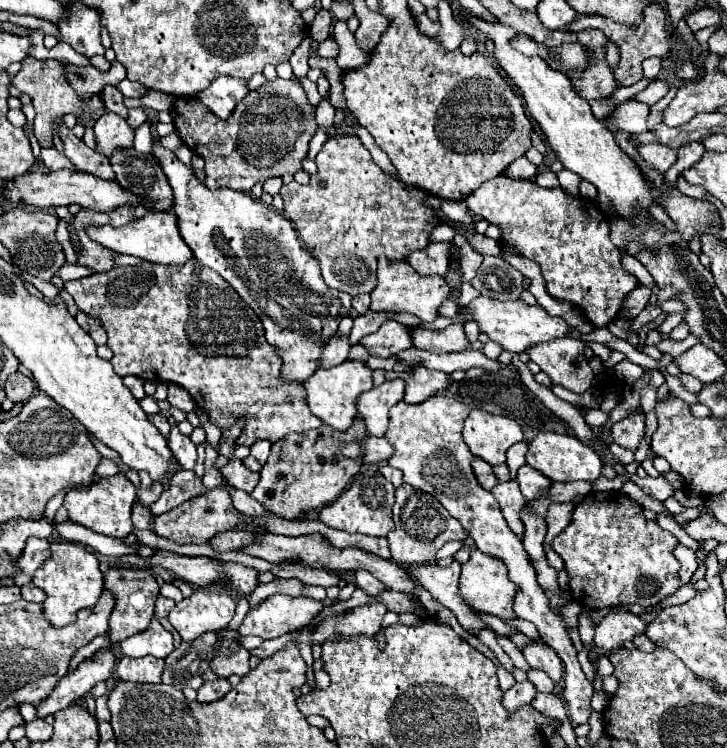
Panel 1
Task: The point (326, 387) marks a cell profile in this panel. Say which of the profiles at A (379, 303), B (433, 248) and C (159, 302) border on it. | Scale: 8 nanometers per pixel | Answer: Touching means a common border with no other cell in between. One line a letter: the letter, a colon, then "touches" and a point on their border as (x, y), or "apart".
A: apart
B: apart
C: touches (309, 406)

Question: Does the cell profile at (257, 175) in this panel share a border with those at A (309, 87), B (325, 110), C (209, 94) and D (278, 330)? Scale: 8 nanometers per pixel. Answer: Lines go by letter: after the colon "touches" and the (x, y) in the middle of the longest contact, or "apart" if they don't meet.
A: touches (305, 93)
B: touches (315, 118)
C: touches (214, 113)
D: touches (226, 187)

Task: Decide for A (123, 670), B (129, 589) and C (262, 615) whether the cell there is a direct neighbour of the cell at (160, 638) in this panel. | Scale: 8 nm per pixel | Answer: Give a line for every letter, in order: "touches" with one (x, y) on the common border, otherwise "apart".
A: touches (144, 655)
B: touches (138, 631)
C: apart

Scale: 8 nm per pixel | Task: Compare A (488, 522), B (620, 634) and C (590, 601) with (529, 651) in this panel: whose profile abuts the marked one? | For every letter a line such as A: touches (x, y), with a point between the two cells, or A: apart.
A: touches (556, 654)
B: apart
C: apart

